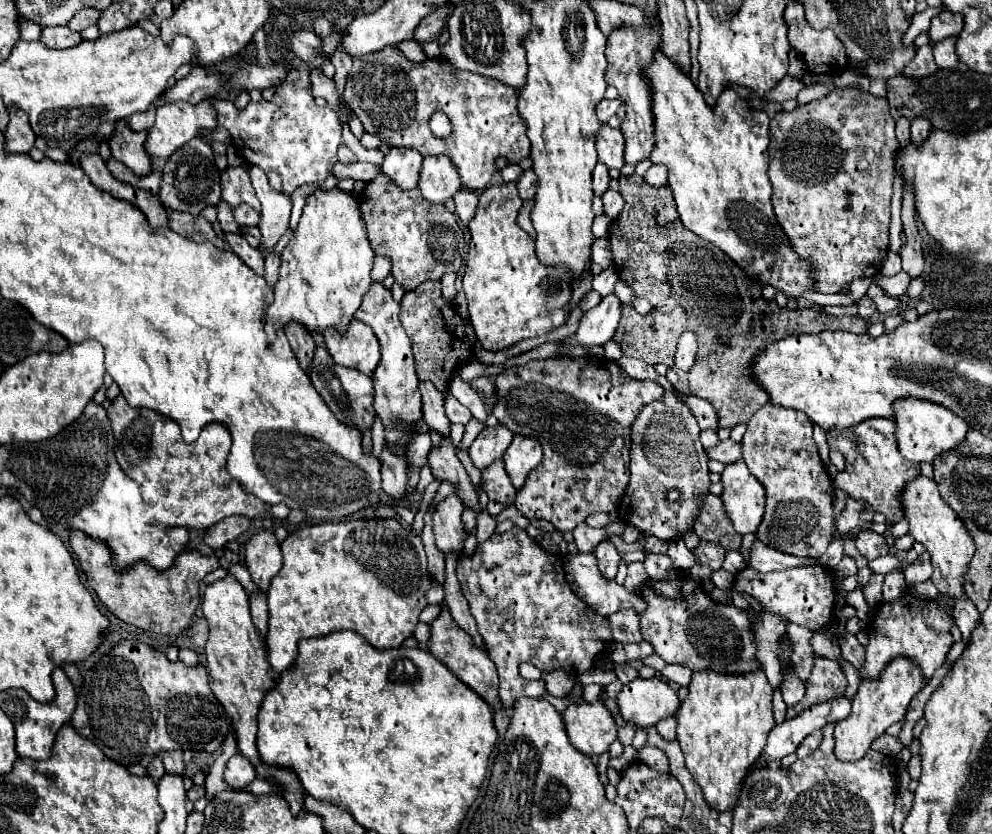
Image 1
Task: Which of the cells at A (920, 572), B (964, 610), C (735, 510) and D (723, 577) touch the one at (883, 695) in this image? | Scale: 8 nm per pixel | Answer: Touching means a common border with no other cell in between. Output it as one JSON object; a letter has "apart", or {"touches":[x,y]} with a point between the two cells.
{"A":"apart","B":"apart","C":"apart","D":"apart"}

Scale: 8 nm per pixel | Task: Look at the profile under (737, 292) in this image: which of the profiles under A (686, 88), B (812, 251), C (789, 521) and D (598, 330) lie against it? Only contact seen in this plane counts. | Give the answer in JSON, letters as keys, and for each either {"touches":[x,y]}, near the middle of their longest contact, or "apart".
{"A":{"touches":[710,242]},"B":"apart","C":{"touches":[756,411]},"D":{"touches":[618,321]}}

